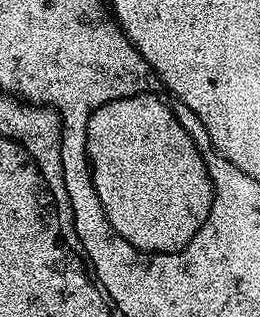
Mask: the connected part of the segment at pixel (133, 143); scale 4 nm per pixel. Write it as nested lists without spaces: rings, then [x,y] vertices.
[[[154,92],[136,93],[103,103],[87,122],[87,154],[92,185],[112,229],[140,252],[181,252],[205,224],[215,200],[208,166],[173,110]]]

